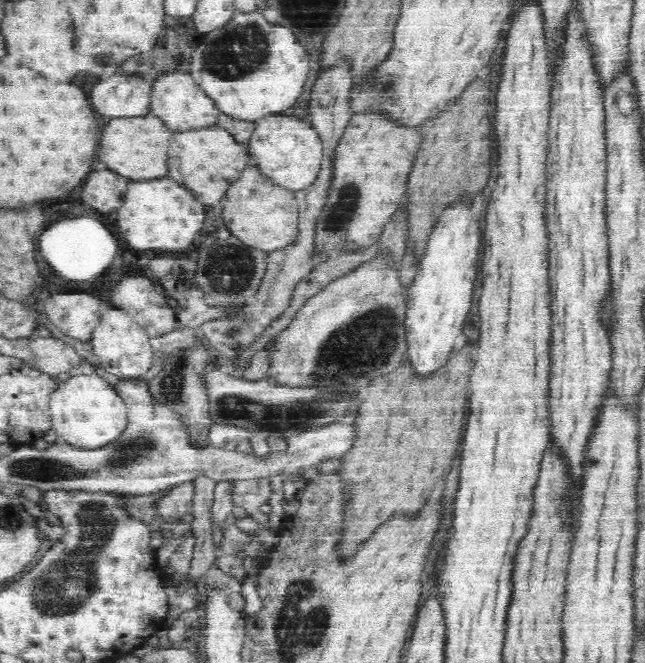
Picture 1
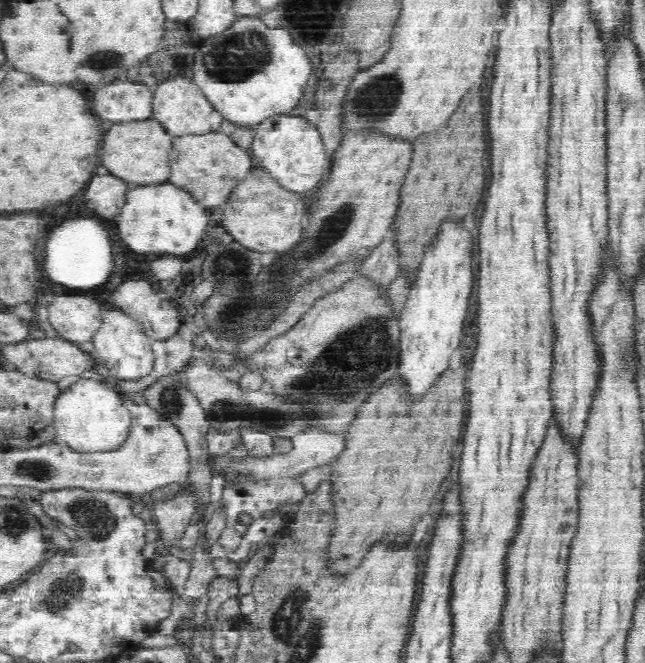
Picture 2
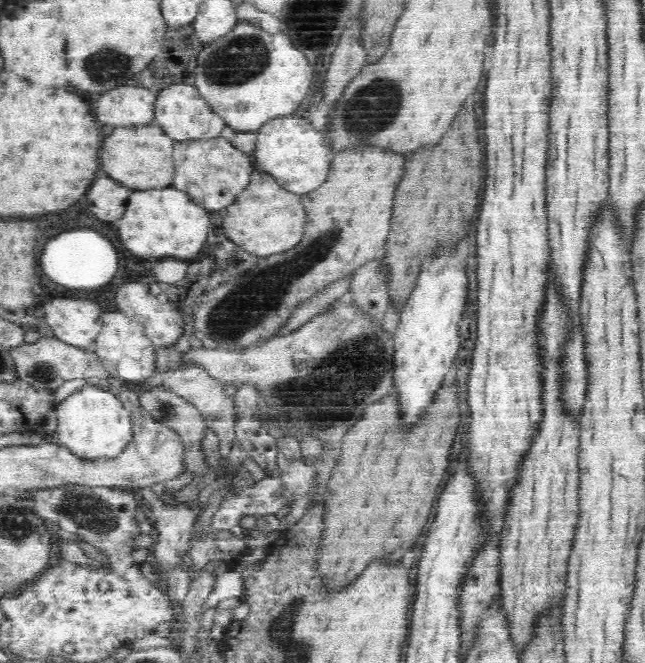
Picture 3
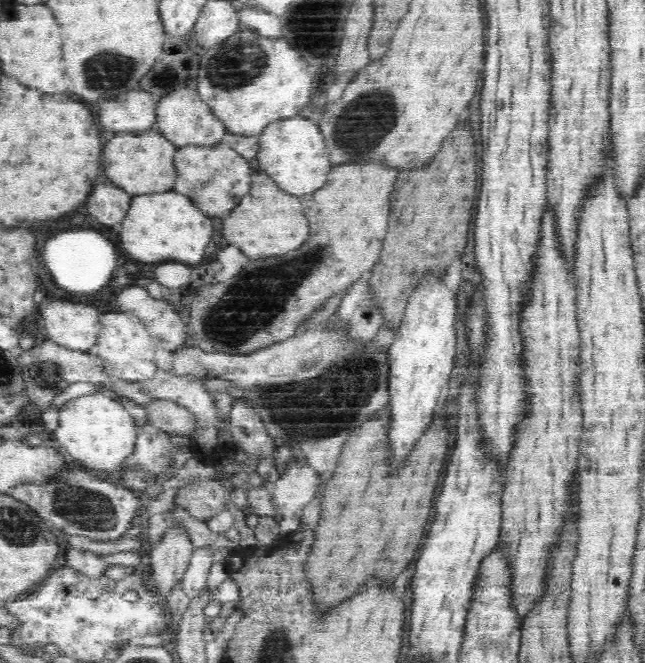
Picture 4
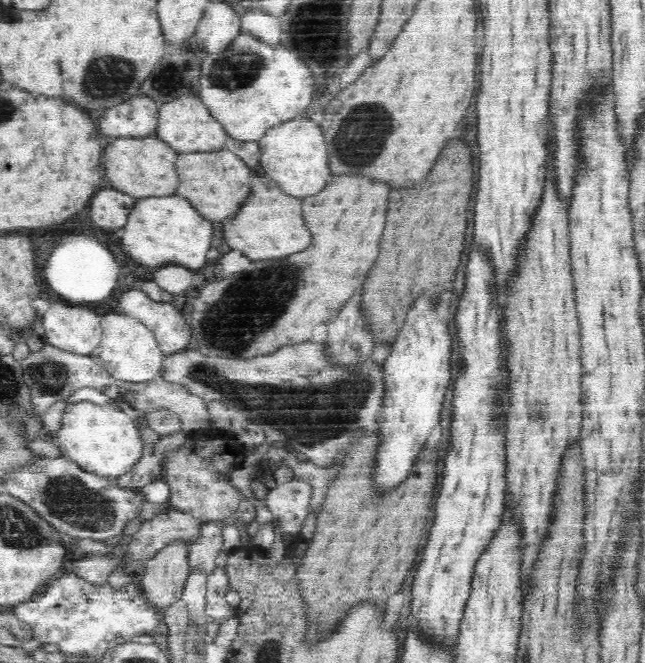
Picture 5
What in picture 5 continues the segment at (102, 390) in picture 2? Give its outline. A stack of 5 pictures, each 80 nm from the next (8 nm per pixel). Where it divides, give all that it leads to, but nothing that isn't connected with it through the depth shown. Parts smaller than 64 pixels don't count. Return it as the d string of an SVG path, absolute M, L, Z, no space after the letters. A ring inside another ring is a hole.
M82 400L67 404L62 414L62 425L55 433L63 454L78 463L84 470L94 472L98 476L117 478L129 471L142 456L142 439L137 424L120 407L111 403L101 406L90 400Z

